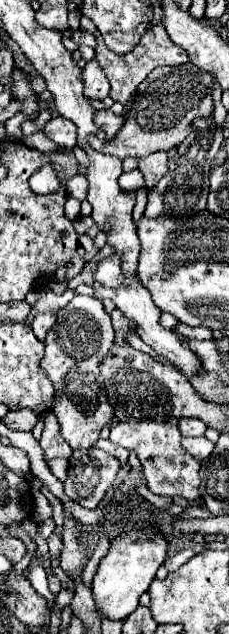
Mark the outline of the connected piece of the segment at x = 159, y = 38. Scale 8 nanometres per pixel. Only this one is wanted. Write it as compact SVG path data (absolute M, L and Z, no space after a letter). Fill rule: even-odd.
M82 16L80 26L82 26L82 30L88 30L88 32L92 32L96 36L96 42L98 44L96 44L96 56L94 56L94 60L100 64L100 68L104 70L104 74L106 74L106 78L110 82L110 98L114 102L120 102L120 104L124 104L132 96L132 92L138 88L138 84L154 68L168 66L168 64L172 64L172 66L174 64L186 64L190 60L188 54L186 54L186 50L182 50L180 46L174 46L174 42L170 42L170 38L168 38L168 34L166 34L166 30L162 26L162 20L156 20L156 18L150 22L146 34L138 42L138 46L132 52L126 52L126 54L114 54L112 50L108 50L108 46L104 44L104 38L100 34L100 30L94 26L94 22L90 18Z

